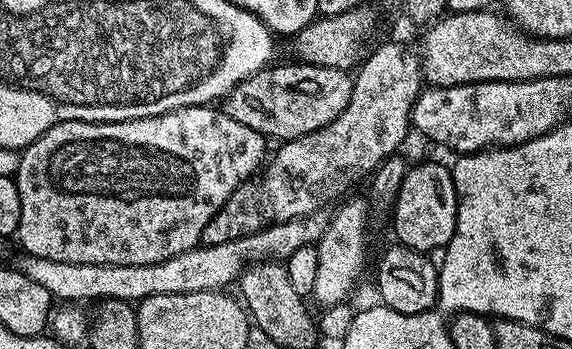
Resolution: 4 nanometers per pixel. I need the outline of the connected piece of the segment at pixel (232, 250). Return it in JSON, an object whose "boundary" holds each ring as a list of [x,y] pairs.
{"boundary":[[[318,211],[305,218],[279,221],[255,234],[235,241],[225,241],[224,244],[202,244],[153,265],[81,265],[24,254],[20,263],[17,263],[17,269],[31,281],[37,282],[37,285],[44,286],[52,298],[63,299],[59,301],[65,303],[86,303],[89,299],[138,303],[146,296],[222,290],[229,286],[227,284],[234,284],[239,279],[245,266],[258,261],[285,261],[297,249],[318,244],[329,218],[324,213]]]}

